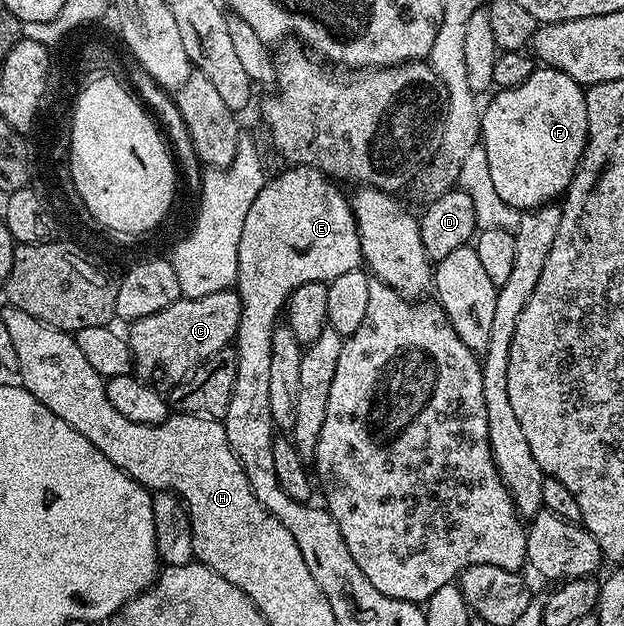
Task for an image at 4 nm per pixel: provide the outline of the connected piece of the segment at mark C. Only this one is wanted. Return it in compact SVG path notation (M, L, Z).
M232 288L210 292L210 296L182 296L170 304L170 308L162 308L162 312L154 312L154 316L142 316L126 330L136 377L157 380L164 374L168 384L184 381L202 363L210 360L210 356L233 345L240 320L242 304L239 294Z

